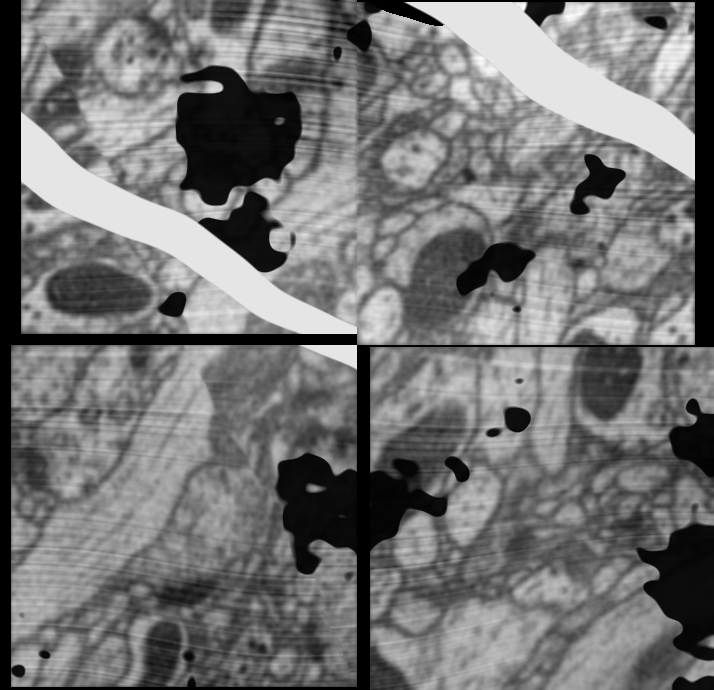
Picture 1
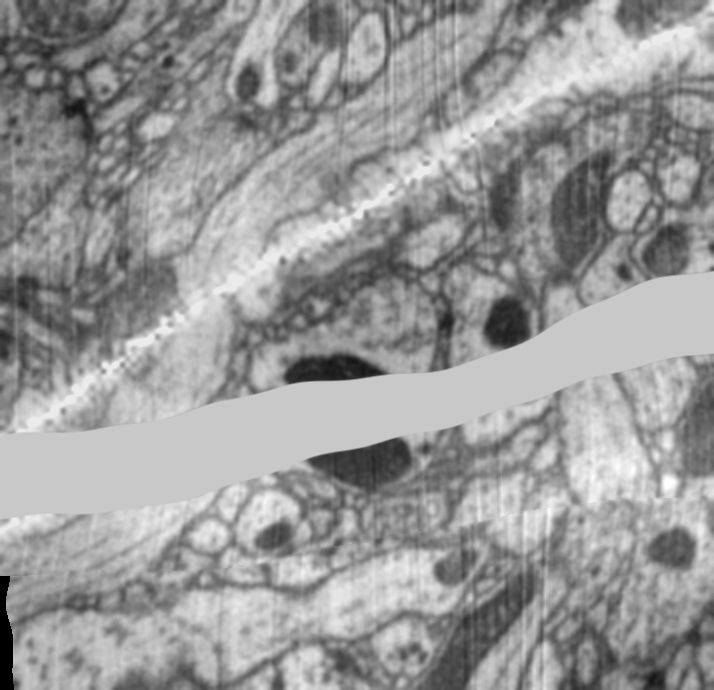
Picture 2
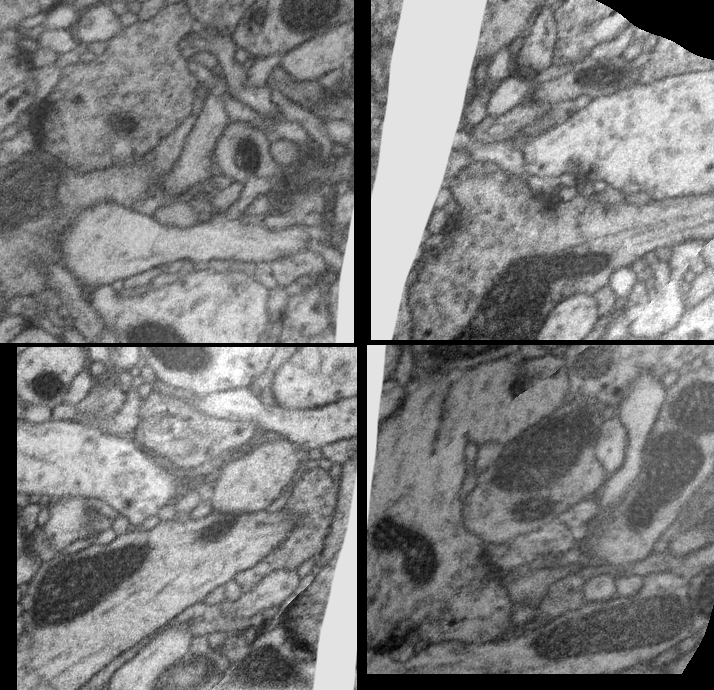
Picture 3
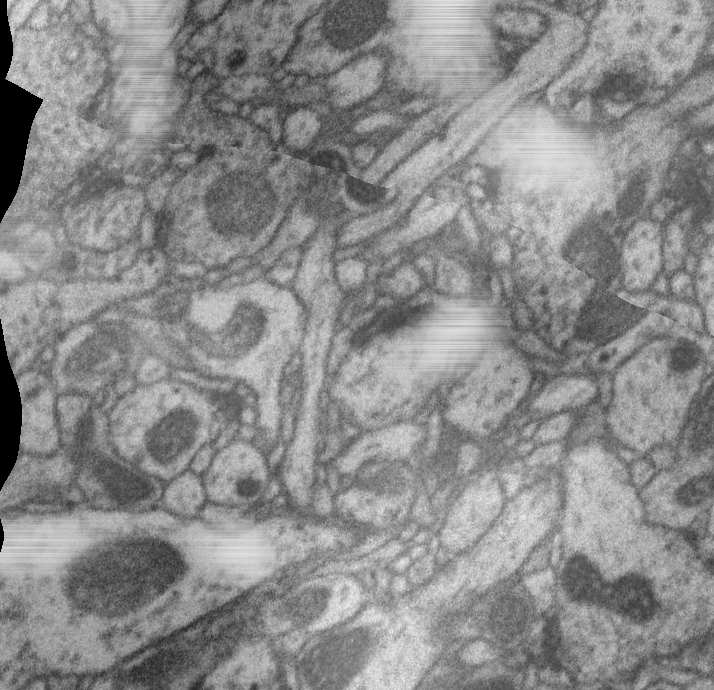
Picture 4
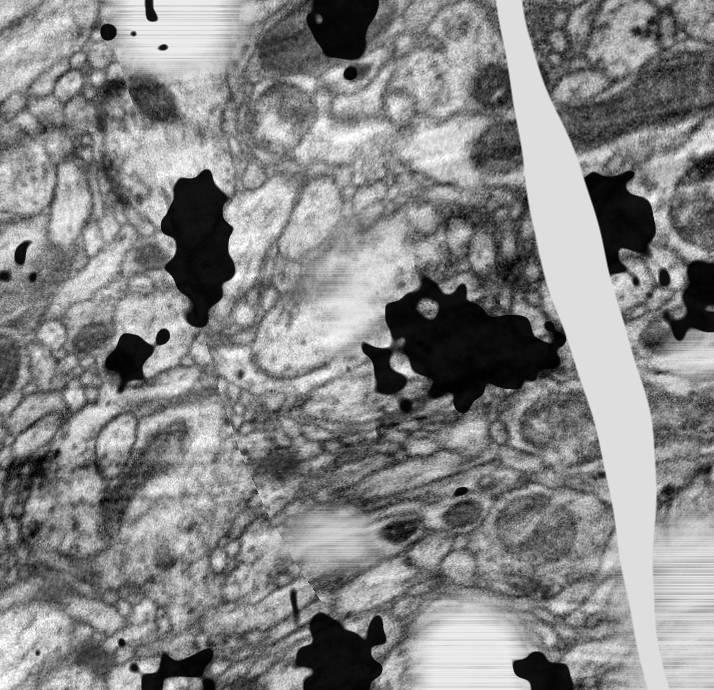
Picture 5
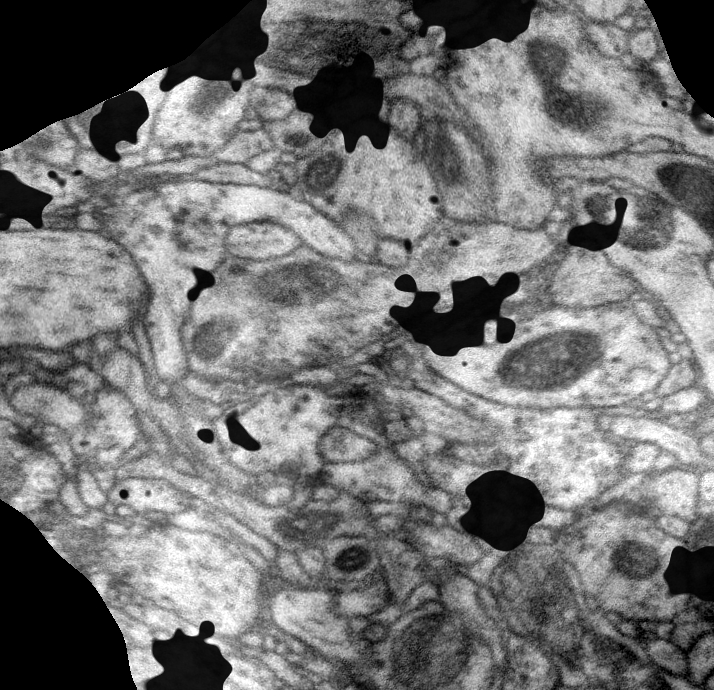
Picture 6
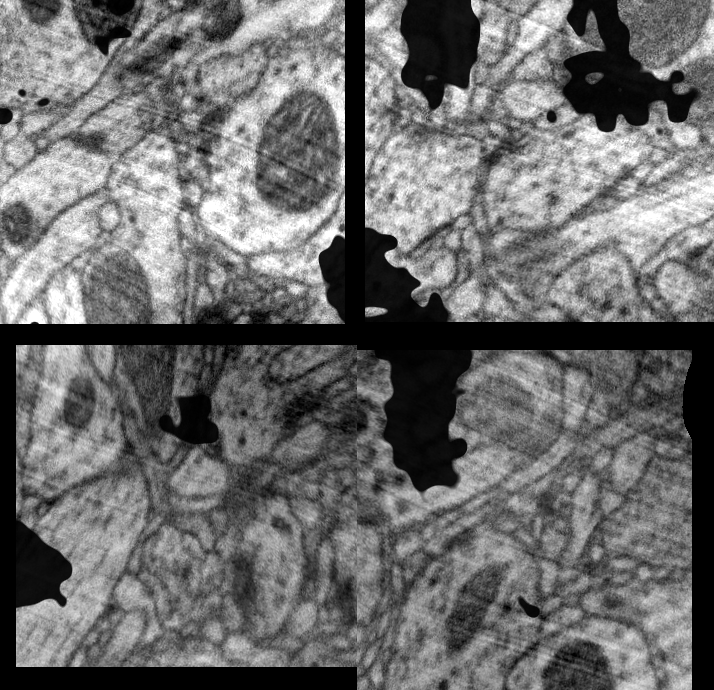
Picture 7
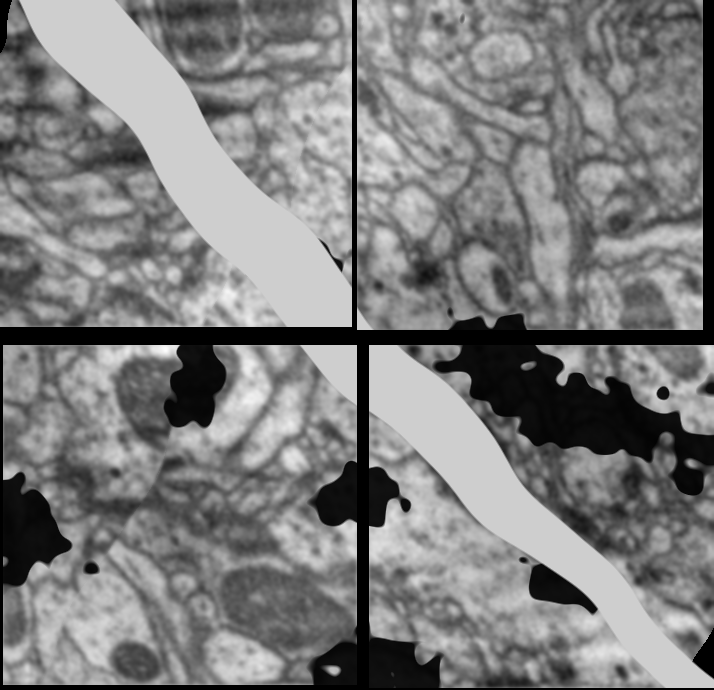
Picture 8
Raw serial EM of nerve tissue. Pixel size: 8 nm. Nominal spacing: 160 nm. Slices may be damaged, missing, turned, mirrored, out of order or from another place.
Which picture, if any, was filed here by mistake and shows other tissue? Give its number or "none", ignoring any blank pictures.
none

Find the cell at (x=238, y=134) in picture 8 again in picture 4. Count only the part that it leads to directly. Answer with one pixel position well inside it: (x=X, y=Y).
(x=238, y=473)

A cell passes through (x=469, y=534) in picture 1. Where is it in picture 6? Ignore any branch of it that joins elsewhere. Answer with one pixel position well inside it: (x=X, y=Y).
(x=254, y=242)

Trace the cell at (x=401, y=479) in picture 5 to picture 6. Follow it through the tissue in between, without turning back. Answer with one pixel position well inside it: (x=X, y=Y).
(x=456, y=549)

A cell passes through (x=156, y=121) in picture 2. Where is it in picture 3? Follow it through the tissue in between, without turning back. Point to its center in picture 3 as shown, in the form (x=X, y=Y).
(x=99, y=23)

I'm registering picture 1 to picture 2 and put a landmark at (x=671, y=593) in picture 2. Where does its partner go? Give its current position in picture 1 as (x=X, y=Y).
(x=530, y=143)

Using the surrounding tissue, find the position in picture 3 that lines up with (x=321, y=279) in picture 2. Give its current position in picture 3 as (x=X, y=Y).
(x=183, y=254)

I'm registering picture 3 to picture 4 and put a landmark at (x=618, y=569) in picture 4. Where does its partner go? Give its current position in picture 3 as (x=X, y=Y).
(x=410, y=556)

